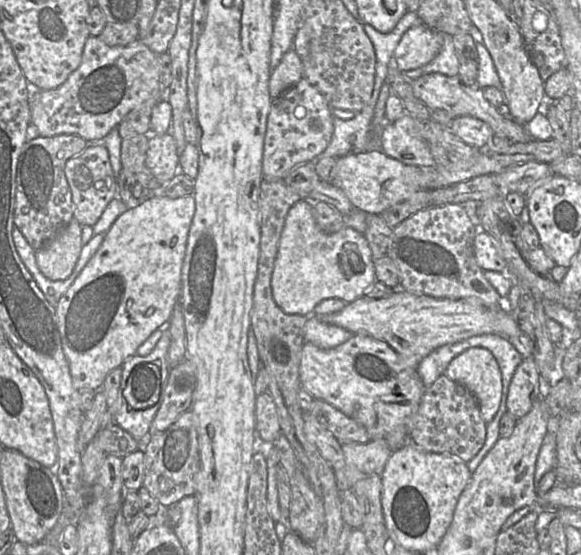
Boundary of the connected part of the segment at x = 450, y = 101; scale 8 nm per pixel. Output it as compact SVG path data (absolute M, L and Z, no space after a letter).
M430 73L412 80L411 87L415 97L429 110L442 109L452 116L472 116L480 119L490 125L494 135L506 137L510 143L527 142L532 139L523 125L498 113L497 108L484 97L483 88L477 83L466 84L458 75L446 76L440 73Z

